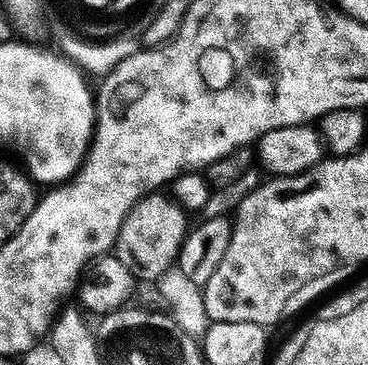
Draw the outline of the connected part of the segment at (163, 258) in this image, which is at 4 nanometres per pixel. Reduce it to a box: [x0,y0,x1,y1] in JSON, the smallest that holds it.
[115,194,187,282]

